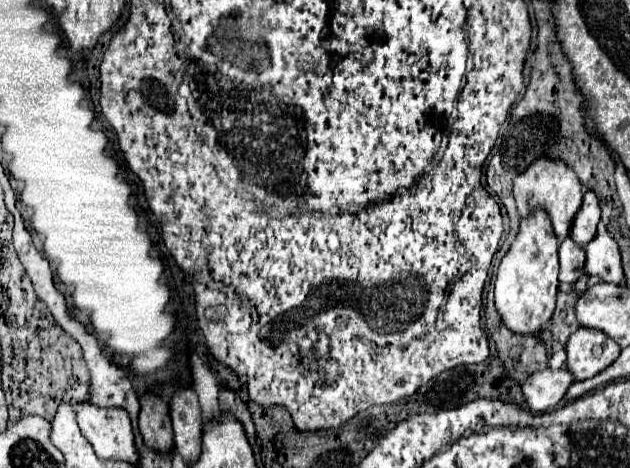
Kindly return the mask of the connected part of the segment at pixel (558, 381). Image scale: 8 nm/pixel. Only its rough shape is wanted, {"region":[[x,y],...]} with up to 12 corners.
{"region":[[565,367],[529,375],[523,395],[529,409],[557,407],[575,377]]}

